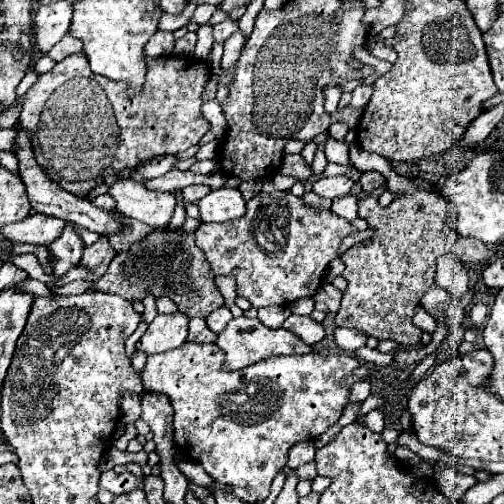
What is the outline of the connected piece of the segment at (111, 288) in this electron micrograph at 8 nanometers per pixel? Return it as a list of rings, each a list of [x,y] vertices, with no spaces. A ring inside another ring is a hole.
[[[155,230],[151,236],[133,244],[129,252],[117,254],[105,276],[95,282],[95,288],[101,292],[119,294],[125,300],[143,300],[145,292],[153,292],[153,296],[169,296],[181,312],[187,316],[207,316],[215,308],[223,306],[223,294],[215,284],[215,276],[209,270],[209,264],[203,252],[195,246],[193,234]]]

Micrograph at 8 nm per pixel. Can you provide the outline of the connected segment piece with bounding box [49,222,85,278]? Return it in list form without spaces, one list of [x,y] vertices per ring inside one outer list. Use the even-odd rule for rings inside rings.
[[[65,222],[63,234],[49,246],[49,254],[57,258],[57,264],[53,264],[55,278],[61,278],[73,264],[77,264],[81,260],[83,246],[85,246],[83,238],[75,230],[75,224]]]

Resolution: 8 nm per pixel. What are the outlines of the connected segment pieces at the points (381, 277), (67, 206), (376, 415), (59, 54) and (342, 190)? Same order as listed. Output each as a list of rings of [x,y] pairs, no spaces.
[[[353,142],[349,144],[349,156],[357,170],[375,170],[388,176],[387,189],[395,192],[397,198],[387,208],[381,208],[375,196],[359,198],[359,216],[365,218],[377,234],[371,238],[369,246],[351,246],[343,256],[343,276],[347,280],[347,288],[343,292],[335,324],[363,330],[379,340],[389,338],[403,346],[415,346],[421,342],[423,330],[411,320],[415,310],[421,306],[421,298],[435,284],[437,258],[453,252],[462,259],[464,266],[473,269],[494,253],[473,238],[466,240],[466,243],[459,240],[460,236],[453,232],[453,224],[449,224],[449,202],[439,192],[417,188],[409,178],[395,174],[385,156],[369,154]]]
[[[17,130],[17,160],[19,160],[19,174],[21,174],[21,180],[25,184],[25,190],[27,190],[27,196],[29,196],[29,202],[31,206],[41,212],[41,214],[49,214],[49,216],[57,216],[57,218],[63,218],[63,220],[69,220],[69,222],[75,222],[91,232],[97,232],[101,236],[111,236],[113,232],[121,232],[121,212],[117,210],[107,210],[107,208],[97,208],[93,206],[93,202],[89,198],[79,198],[79,196],[73,196],[71,192],[59,188],[59,184],[55,184],[53,180],[47,178],[47,174],[43,172],[43,168],[35,162],[33,158],[33,150],[31,150],[31,140],[29,136],[25,136],[23,130]]]
[[[373,410],[373,412],[367,412],[365,414],[365,426],[373,432],[379,432],[383,430],[383,412],[381,410]]]
[[[63,36],[63,38],[49,50],[49,56],[59,62],[59,60],[63,60],[65,56],[75,54],[75,52],[81,52],[81,40],[73,38],[73,36]]]
[[[333,176],[333,178],[321,178],[313,182],[313,192],[323,198],[339,198],[347,196],[353,190],[355,182],[349,176]]]

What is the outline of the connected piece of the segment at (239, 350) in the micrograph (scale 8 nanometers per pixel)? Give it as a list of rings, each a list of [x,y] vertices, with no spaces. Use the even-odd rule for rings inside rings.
[[[233,318],[227,328],[219,334],[217,338],[217,346],[225,350],[225,362],[223,362],[223,370],[243,370],[249,364],[257,364],[257,360],[267,360],[269,356],[285,356],[285,354],[309,354],[315,352],[313,346],[307,346],[305,342],[297,340],[297,336],[293,336],[293,332],[279,328],[279,330],[271,330],[265,328],[257,318]]]

